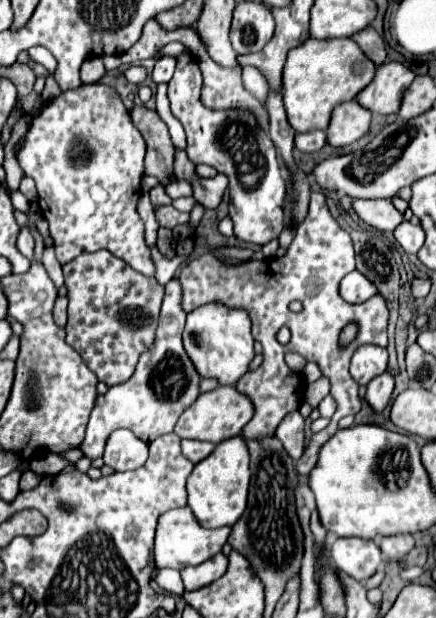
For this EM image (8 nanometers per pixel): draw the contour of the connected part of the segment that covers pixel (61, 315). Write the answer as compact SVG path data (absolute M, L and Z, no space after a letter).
M57 298L55 308L53 308L53 320L59 328L65 328L67 322L67 298Z

